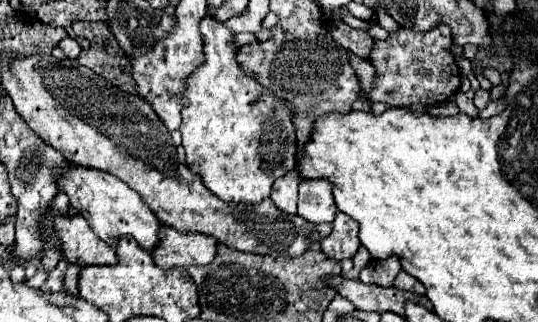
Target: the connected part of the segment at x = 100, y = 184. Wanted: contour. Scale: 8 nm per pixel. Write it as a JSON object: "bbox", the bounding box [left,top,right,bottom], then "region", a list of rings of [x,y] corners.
{"bbox":[56,166,162,250],"region":[[[72,166],[64,174],[56,174],[60,190],[70,196],[70,204],[80,210],[80,214],[90,222],[92,230],[108,244],[116,246],[122,236],[132,236],[142,250],[154,250],[160,242],[160,228],[162,222],[154,216],[150,206],[138,196],[136,190],[126,186],[122,180],[92,168]]]}

